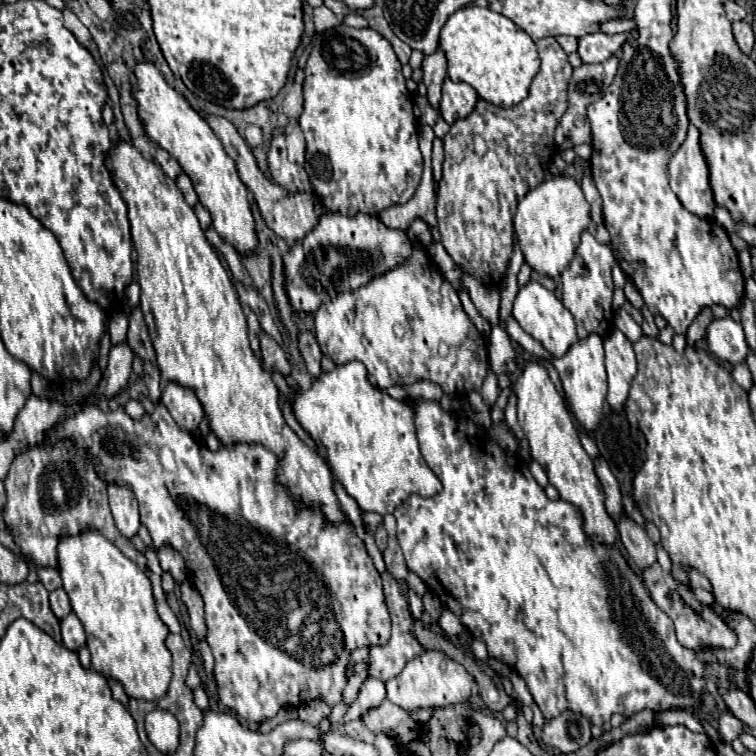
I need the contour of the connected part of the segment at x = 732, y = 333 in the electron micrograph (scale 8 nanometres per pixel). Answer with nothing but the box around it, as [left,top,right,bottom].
[706,317,748,365]

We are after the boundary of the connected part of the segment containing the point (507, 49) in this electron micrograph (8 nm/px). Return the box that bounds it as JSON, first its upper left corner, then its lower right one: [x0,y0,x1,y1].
[440,5,540,107]

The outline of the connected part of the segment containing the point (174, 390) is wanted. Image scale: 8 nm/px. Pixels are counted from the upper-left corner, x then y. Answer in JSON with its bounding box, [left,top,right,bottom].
[162,383,204,431]

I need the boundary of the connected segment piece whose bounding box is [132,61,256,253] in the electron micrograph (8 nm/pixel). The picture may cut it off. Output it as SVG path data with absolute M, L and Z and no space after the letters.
M140 61L134 67L132 97L138 103L138 119L146 137L160 149L178 159L182 171L192 179L194 191L204 209L212 215L212 225L222 239L232 243L238 253L250 253L256 247L254 219L248 203L248 189L236 173L234 161L224 151L224 145L208 125L208 121L196 113L190 103L166 83L160 69L154 63Z

